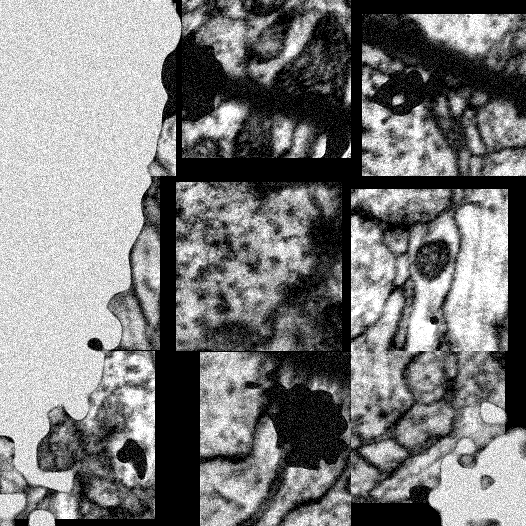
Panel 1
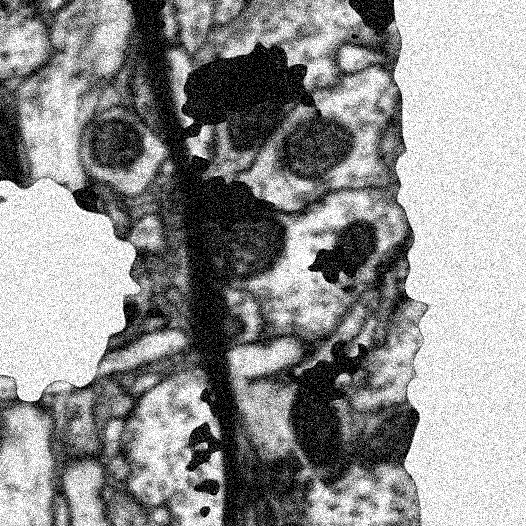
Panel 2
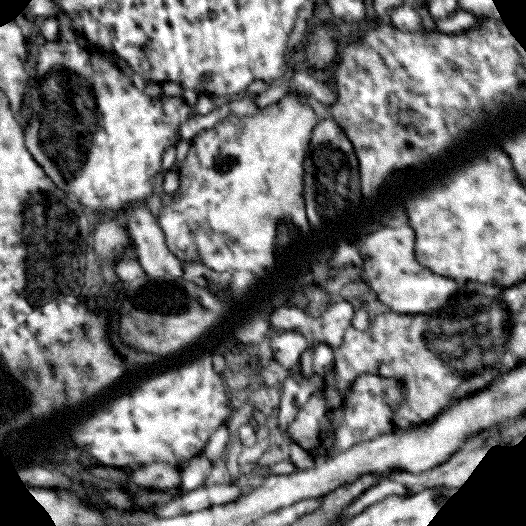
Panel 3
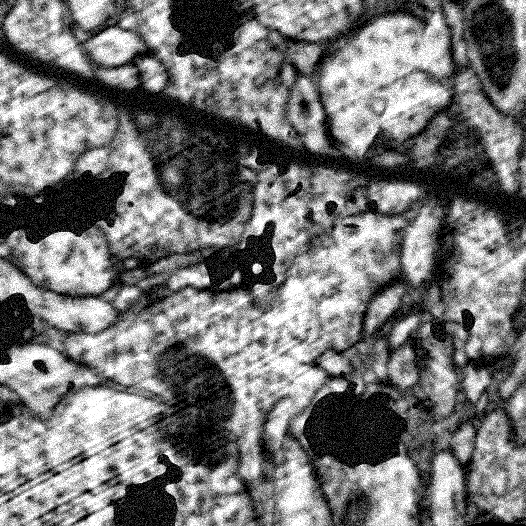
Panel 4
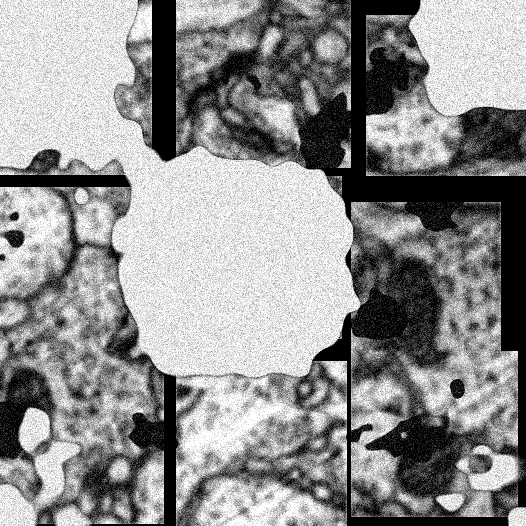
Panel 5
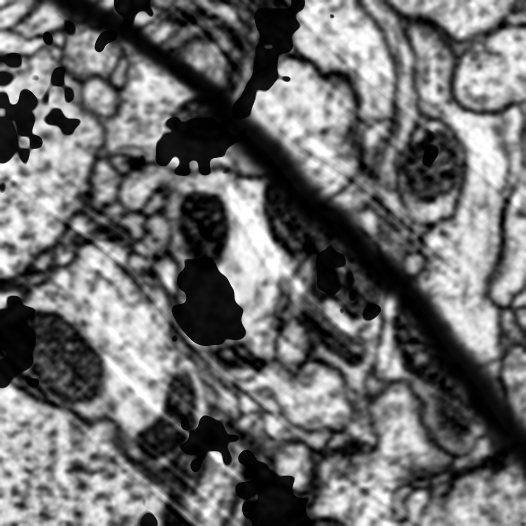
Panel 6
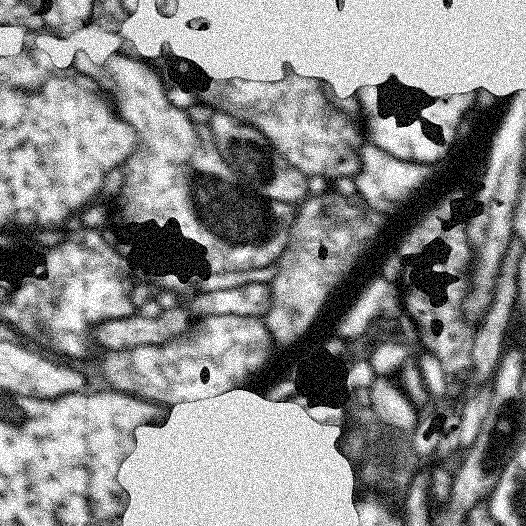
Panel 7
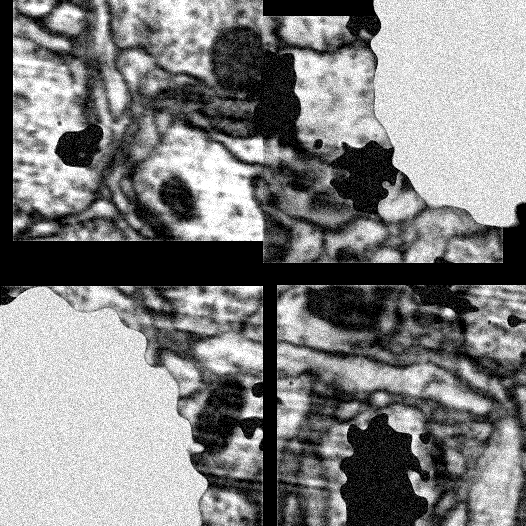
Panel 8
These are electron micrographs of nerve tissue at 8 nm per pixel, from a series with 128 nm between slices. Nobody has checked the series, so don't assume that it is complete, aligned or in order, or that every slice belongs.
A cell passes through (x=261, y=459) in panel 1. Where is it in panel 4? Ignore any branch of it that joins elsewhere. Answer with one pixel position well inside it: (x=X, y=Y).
(x=307, y=3)

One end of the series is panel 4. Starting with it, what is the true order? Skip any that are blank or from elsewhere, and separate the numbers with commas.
4, 7, 5, 3, 8, 2, 1, 6

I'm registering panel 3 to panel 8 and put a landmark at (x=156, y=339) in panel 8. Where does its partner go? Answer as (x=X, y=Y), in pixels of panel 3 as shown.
(x=138, y=215)

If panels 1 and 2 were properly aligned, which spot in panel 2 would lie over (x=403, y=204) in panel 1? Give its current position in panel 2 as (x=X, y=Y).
(x=106, y=506)

